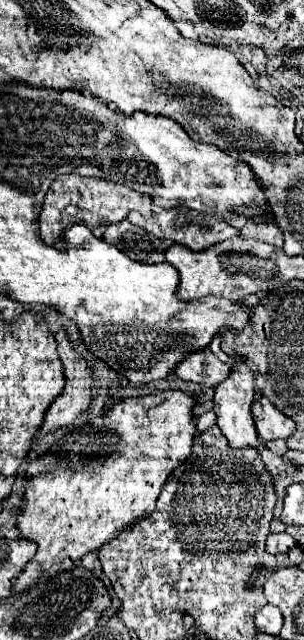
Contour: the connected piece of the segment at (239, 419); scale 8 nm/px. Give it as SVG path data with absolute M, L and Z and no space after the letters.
M233 356L233 366L231 374L227 380L219 382L215 386L215 414L217 414L217 426L221 428L223 436L229 440L231 448L245 448L245 446L255 446L259 448L261 442L257 440L257 430L253 426L253 416L251 416L251 404L255 398L255 386L253 386L253 372L247 368L243 356Z

